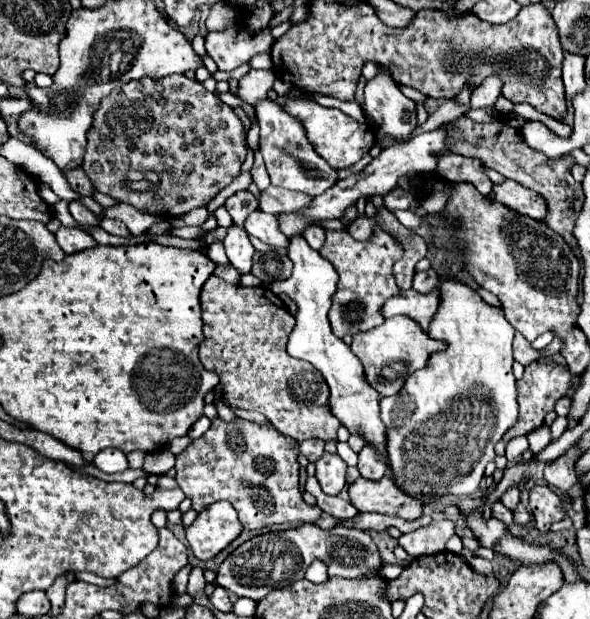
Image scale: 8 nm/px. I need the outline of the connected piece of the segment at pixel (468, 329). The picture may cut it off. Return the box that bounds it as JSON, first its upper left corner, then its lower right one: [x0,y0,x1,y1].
[380,275,518,497]

